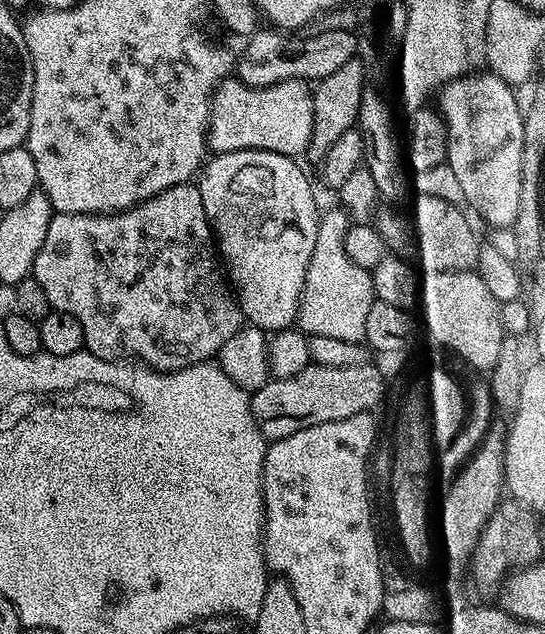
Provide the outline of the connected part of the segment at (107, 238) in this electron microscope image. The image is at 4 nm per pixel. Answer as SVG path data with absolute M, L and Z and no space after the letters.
M189 182L179 184L170 190L166 190L162 194L152 196L148 200L144 200L141 204L137 204L134 208L128 208L125 212L114 212L103 216L95 216L94 214L70 214L69 212L56 212L50 222L50 230L46 230L46 242L42 242L42 250L38 250L38 258L34 258L34 266L31 275L38 282L38 286L42 286L42 290L46 290L46 298L49 305L55 311L65 312L66 314L74 314L74 318L78 318L78 322L82 322L82 334L84 335L84 346L87 351L93 352L98 358L103 360L115 360L117 362L139 362L147 367L156 369L157 372L177 372L183 368L189 368L195 364L202 364L211 361L222 350L222 346L226 346L226 342L230 342L230 338L234 338L234 334L238 334L238 330L245 323L245 317L240 311L240 304L234 295L233 289L230 287L229 277L226 275L225 269L222 267L221 257L218 255L217 239L213 233L213 228L208 224L206 210L203 209L202 194L199 187L195 183Z

